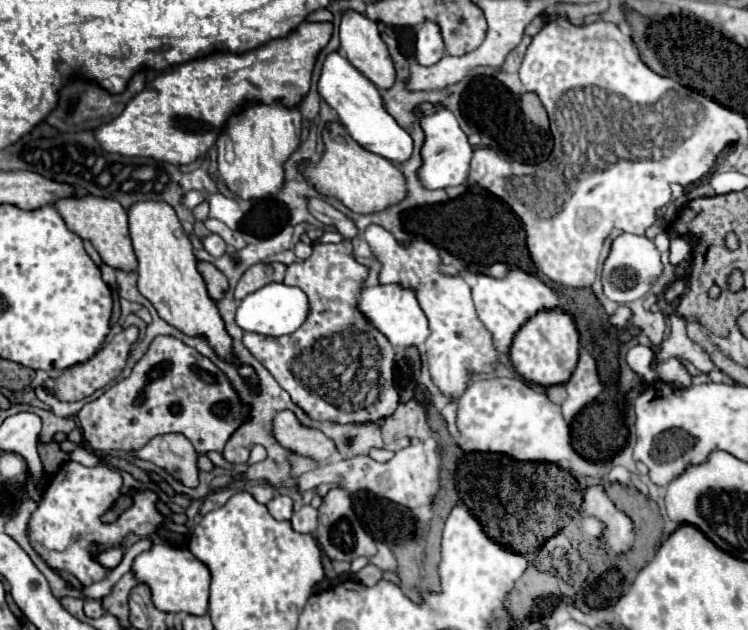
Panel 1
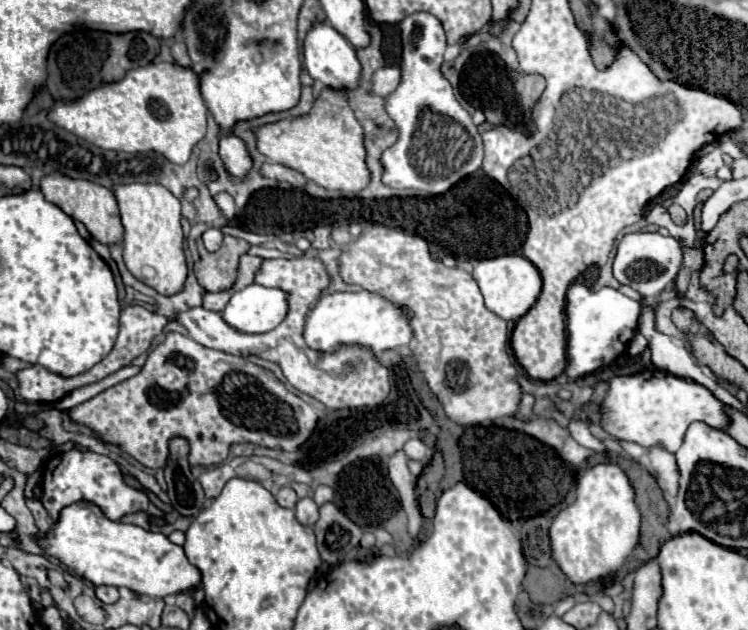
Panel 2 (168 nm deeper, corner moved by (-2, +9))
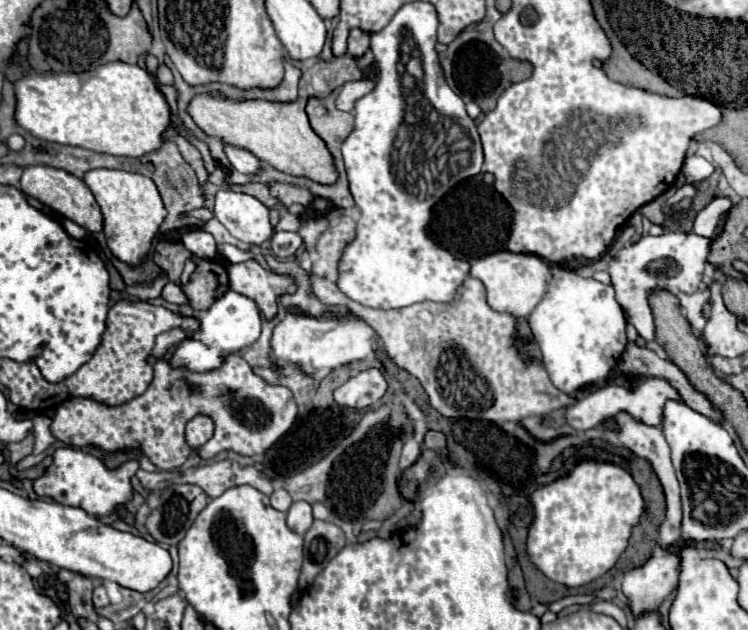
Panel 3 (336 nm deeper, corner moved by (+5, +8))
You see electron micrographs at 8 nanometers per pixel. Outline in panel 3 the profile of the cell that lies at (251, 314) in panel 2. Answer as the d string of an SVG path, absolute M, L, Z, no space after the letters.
M228 290L200 316L198 330L190 332L182 342L176 344L176 350L168 360L170 368L186 368L190 372L216 370L224 364L226 356L254 344L260 336L260 326L262 326L262 318L256 302L244 298L242 294L236 294L234 290Z

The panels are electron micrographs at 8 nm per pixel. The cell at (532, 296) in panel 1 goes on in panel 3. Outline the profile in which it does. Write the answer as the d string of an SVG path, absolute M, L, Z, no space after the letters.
M502 250L502 252L494 252L494 254L478 258L472 264L470 274L484 282L488 304L496 312L508 312L512 316L526 318L546 294L546 286L550 278L550 264L536 254L514 254L514 252Z

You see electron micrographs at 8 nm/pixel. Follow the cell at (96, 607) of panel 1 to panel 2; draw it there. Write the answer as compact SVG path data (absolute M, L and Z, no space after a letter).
M107 585L95 587L95 595L97 595L97 599L103 601L103 603L115 603L115 601L119 599L117 587L107 587Z

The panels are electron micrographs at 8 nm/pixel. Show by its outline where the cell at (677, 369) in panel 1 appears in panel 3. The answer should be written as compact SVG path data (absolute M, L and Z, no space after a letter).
M666 232L662 236L642 236L636 244L622 248L610 260L610 282L616 292L616 300L622 306L626 320L634 324L638 334L648 342L654 340L652 310L648 306L648 294L656 288L680 290L694 294L702 284L702 272L710 252L712 240L702 238L694 232Z

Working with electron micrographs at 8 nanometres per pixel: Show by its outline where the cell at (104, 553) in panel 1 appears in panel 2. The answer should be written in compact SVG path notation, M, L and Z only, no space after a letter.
M73 503L65 507L59 521L51 525L49 537L39 541L39 545L95 585L127 587L139 595L159 599L177 593L193 593L201 587L201 573L187 561L181 545L171 543L163 533L111 521L91 503Z

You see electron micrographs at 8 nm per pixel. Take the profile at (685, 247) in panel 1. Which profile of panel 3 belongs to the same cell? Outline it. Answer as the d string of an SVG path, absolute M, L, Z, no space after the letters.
M722 196L714 198L704 210L700 210L700 212L696 214L696 218L694 218L694 228L692 228L692 230L694 230L698 236L710 238L710 236L714 234L714 228L718 226L720 214L726 212L726 210L730 210L730 200L728 200L728 198L722 198Z

